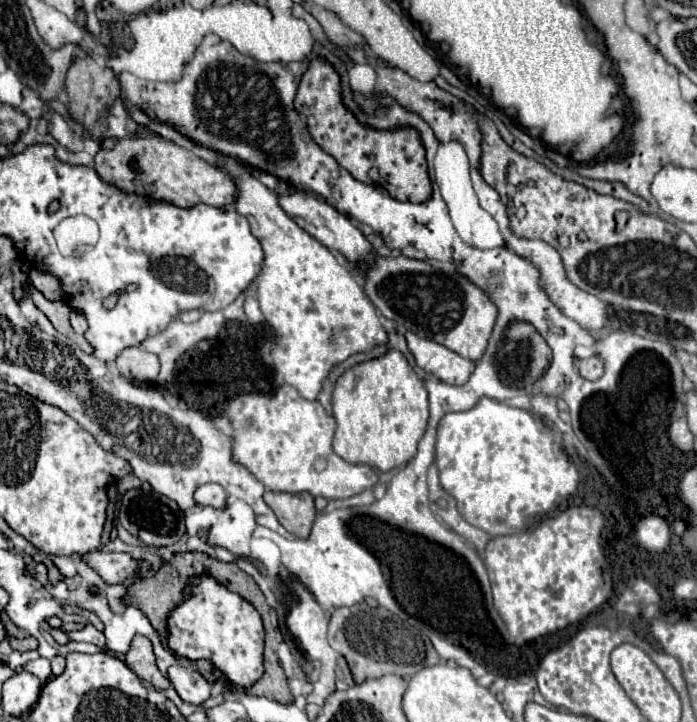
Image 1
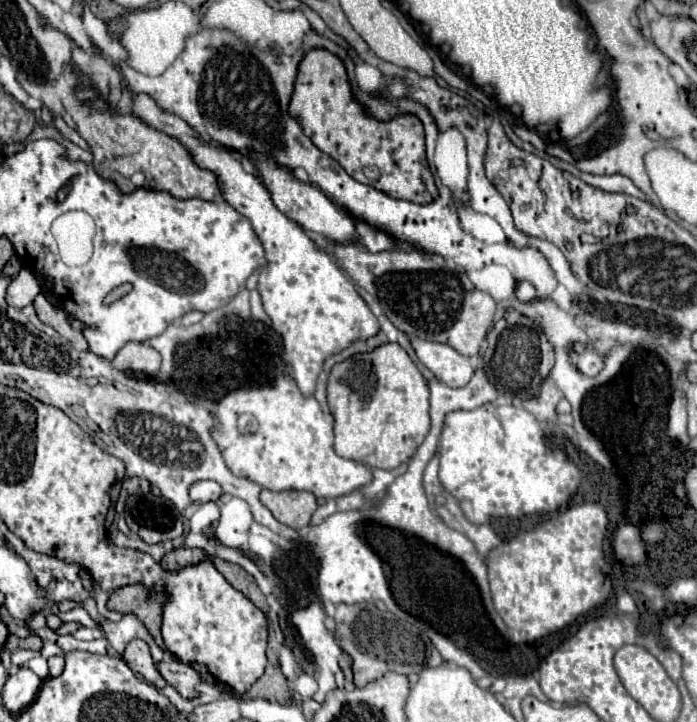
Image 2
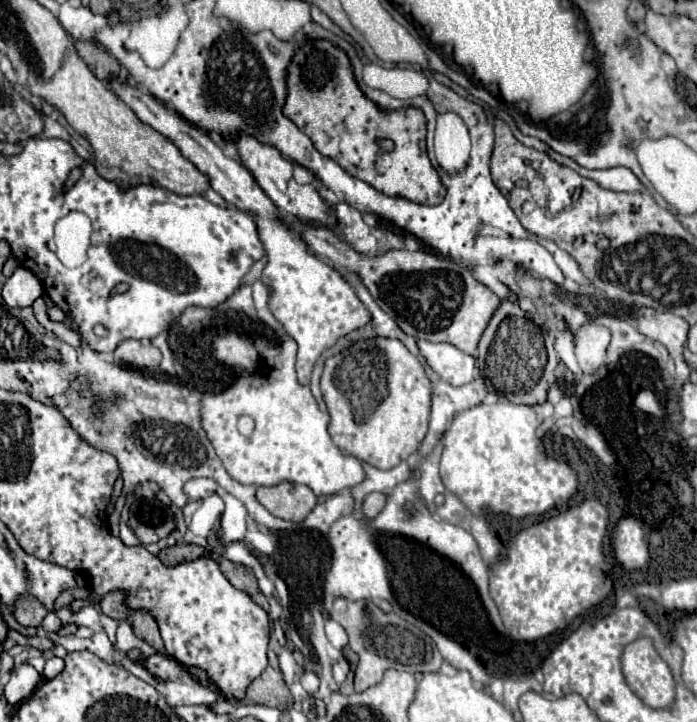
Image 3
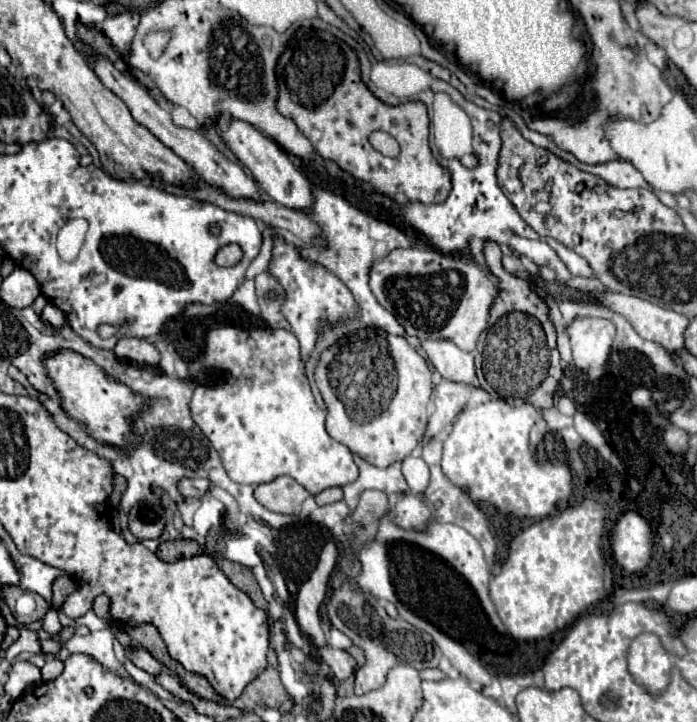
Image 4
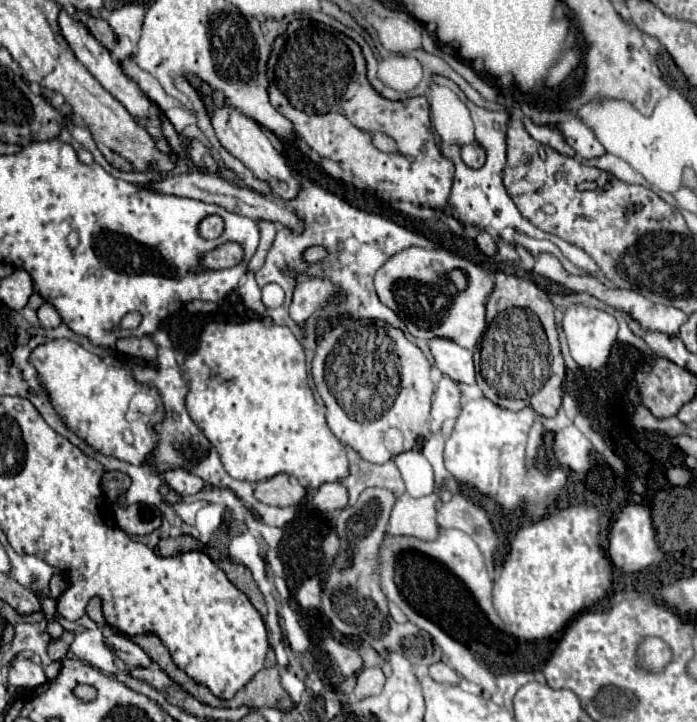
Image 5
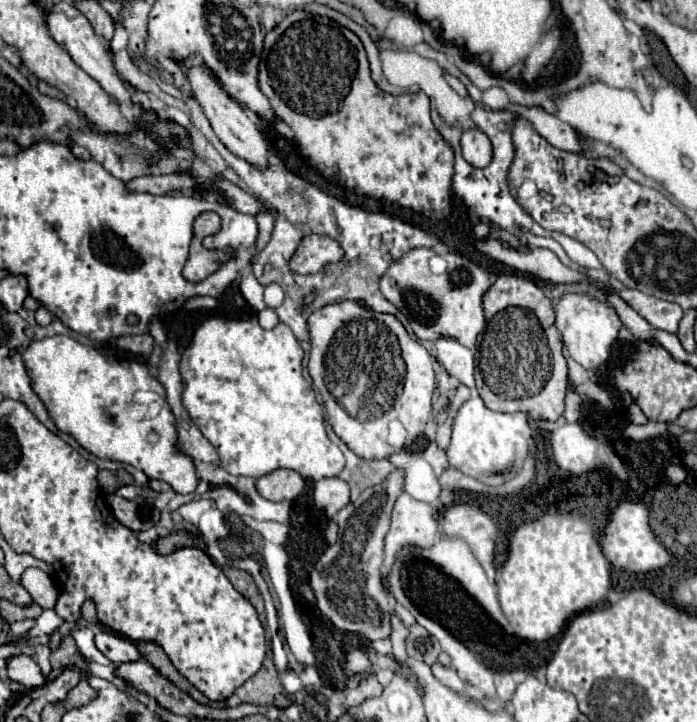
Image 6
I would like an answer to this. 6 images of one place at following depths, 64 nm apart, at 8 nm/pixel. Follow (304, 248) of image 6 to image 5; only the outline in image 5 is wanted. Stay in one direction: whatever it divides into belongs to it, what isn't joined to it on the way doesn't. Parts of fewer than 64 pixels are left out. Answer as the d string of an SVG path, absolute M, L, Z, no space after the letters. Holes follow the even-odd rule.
M318 244L316 246L308 246L304 250L304 262L306 264L316 264L316 262L324 260L324 256L328 256L328 252L324 252L324 248L320 248Z

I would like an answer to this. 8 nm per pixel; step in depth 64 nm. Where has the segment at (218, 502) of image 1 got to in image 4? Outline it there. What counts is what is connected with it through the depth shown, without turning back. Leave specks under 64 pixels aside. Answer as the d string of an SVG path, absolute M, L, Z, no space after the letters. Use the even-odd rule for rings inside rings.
M184 478L178 484L178 490L184 498L200 498L208 490L210 482L208 480L198 480L198 478Z

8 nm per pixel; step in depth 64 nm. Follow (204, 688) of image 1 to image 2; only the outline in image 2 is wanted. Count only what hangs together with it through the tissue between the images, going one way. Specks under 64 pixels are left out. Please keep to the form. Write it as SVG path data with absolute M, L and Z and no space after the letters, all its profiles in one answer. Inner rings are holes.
M162 660L160 664L156 664L156 670L162 674L162 678L172 684L182 696L186 698L192 698L196 696L196 690L194 690L194 684L200 682L200 676L194 672L194 668L190 664L184 664L180 660Z

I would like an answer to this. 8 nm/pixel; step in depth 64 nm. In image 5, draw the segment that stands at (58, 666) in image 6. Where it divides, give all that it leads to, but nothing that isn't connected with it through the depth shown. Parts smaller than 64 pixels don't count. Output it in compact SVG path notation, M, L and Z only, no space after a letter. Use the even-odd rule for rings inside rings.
M64 632L58 640L50 640L48 644L48 656L52 662L62 662L66 652L70 650L70 644L74 640L74 632Z

